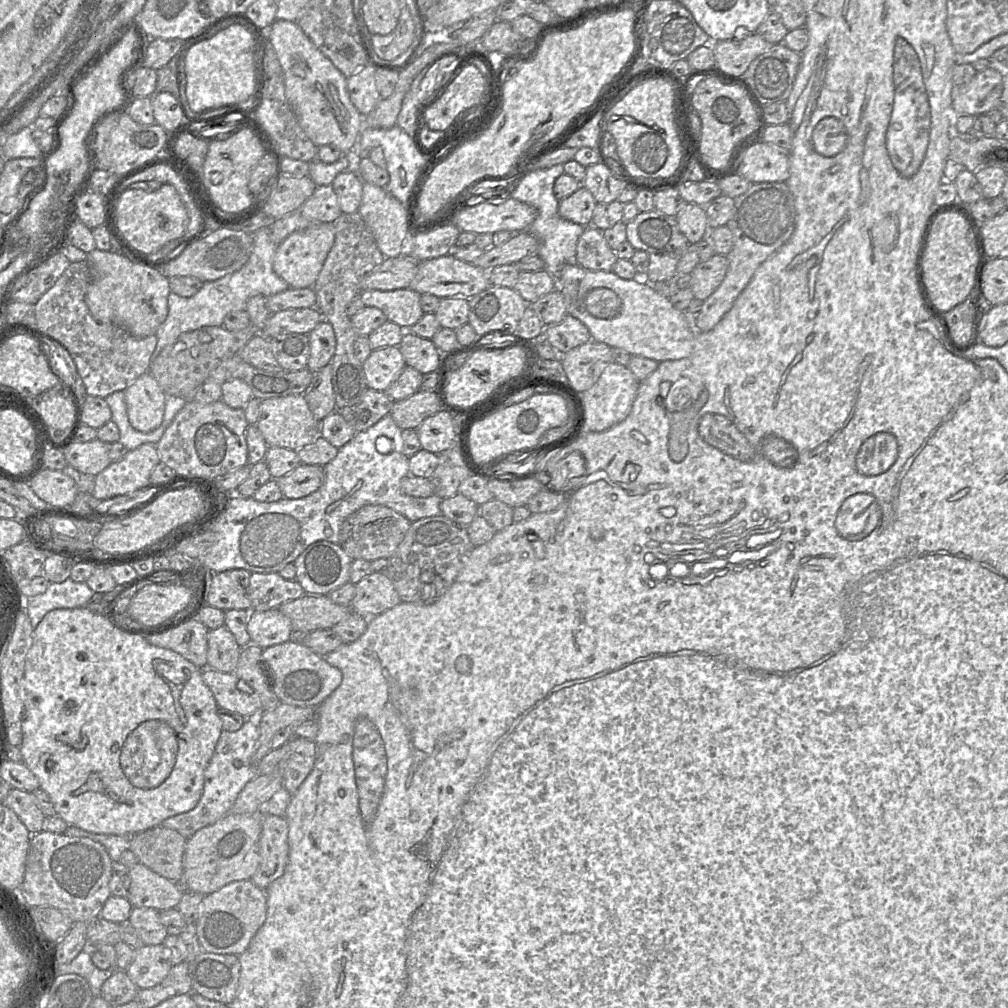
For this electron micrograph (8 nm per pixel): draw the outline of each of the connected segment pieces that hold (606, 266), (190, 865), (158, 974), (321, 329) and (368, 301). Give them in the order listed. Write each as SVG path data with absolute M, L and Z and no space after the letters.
M592 224L584 227L576 246L577 264L590 270L612 271L617 256L608 245L603 231Z
M226 813L216 823L198 830L186 841L183 874L180 886L184 891L211 894L223 886L240 880L250 880L258 868L259 836L263 813Z
M162 944L144 945L135 950L134 961L125 972L139 989L147 989L161 983L172 966L170 951Z
M326 320L321 321L308 335L310 357L307 368L315 373L331 361L336 351L337 340L333 326Z
M400 288L362 291L360 298L365 306L380 309L388 321L410 330L424 315L420 305L421 295L411 288Z

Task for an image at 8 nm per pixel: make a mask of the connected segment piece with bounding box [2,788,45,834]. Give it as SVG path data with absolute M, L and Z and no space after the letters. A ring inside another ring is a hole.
M12 788L2 803L18 815L31 834L42 831L45 815L33 793Z

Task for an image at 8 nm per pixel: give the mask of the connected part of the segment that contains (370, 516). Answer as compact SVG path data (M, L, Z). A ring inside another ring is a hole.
M366 505L358 509L343 522L339 545L353 559L374 561L380 558L390 558L404 539L412 522L384 505Z

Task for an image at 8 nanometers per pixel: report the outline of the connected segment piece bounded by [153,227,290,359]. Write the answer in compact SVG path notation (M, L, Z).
M269 227L260 228L254 233L250 258L241 269L217 280L204 282L201 289L191 297L181 297L171 291L168 297L168 315L155 333L158 342L153 359L184 332L204 326L222 326L225 316L231 311L245 310L246 302L251 297L269 297L289 289L290 286L273 269L278 245L271 239Z

